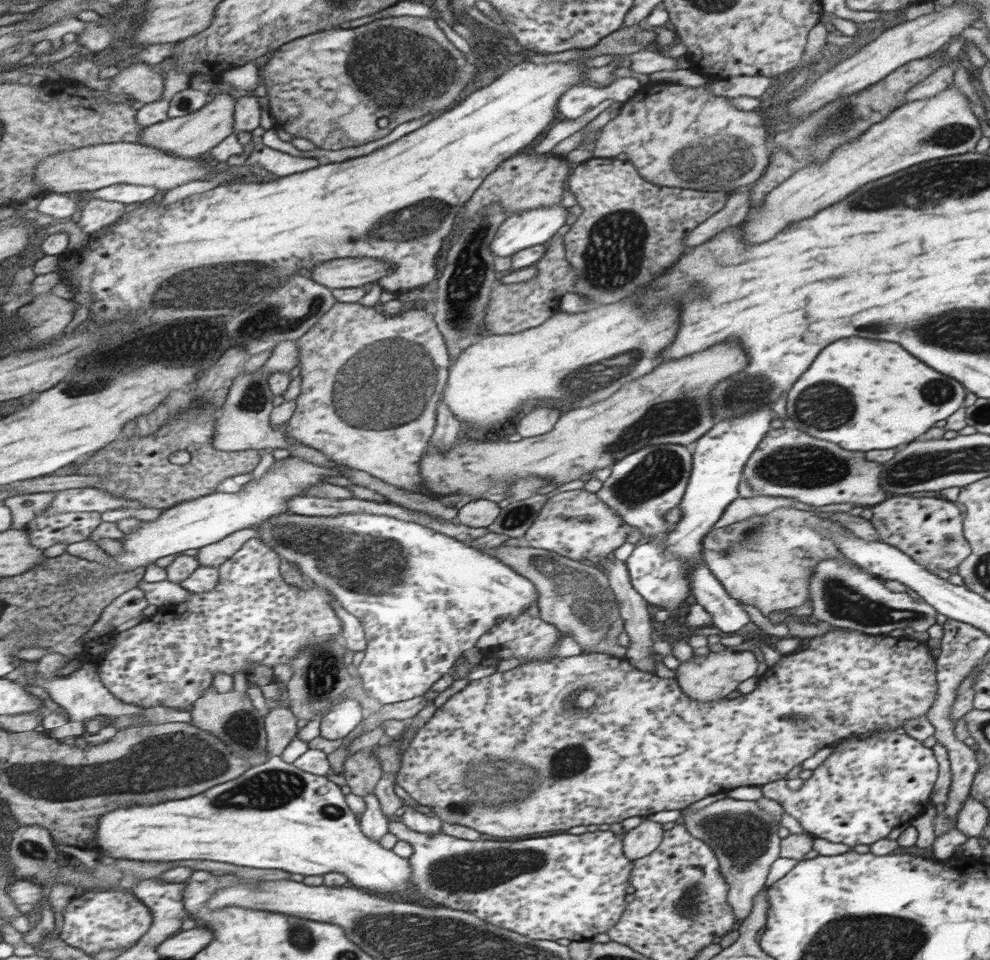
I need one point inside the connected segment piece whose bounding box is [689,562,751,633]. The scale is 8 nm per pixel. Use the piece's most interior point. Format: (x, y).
(729, 616)

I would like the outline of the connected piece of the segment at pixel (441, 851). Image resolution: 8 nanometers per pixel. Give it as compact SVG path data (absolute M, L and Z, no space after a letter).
M396 821L389 822L389 832L394 833L398 840L408 841L412 845L413 853L409 858L409 862L413 868L418 893L438 905L448 906L452 910L470 912L470 914L476 915L478 919L517 932L517 934L526 936L530 940L557 941L565 938L575 942L590 941L597 934L608 933L610 929L617 925L618 921L621 921L624 908L629 907L628 902L626 902L626 888L630 886L630 880L632 879L633 861L626 858L624 854L623 840L617 838L608 827L601 827L595 832L585 832L584 834L556 834L556 836L544 836L544 838L522 838L522 840L512 840L512 842L510 840L488 840L486 837L479 840L464 840L446 835L443 832L429 835L419 833L404 823Z

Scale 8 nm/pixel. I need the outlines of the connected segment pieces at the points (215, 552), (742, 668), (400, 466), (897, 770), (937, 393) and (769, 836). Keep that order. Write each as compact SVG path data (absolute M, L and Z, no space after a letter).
M252 528L239 531L221 542L206 546L204 549L199 549L197 557L202 567L208 565L220 569L221 566L224 566L238 551L242 550L246 543L257 536L258 532L252 530Z
M725 649L718 653L710 651L708 655L694 656L686 662L681 662L675 670L676 680L690 698L698 702L710 702L726 698L730 692L737 690L740 682L756 676L758 660L752 651L732 651Z
M338 302L297 343L301 348L303 391L297 398L298 410L285 428L286 434L321 450L337 464L366 472L414 494L429 494L421 478L420 464L425 460L430 442L434 442L438 404L446 398L449 368L454 362L454 358L450 358L450 342L446 342L438 330L434 311L416 306L395 315L388 314L382 307Z
M886 726L882 730L878 730L881 735L879 738L868 737L867 739L859 739L857 742L852 743L849 747L840 749L840 751L833 752L825 761L813 770L812 777L805 780L804 785L797 791L790 791L790 794L782 800L781 805L785 810L786 816L792 816L800 822L802 828L806 833L811 833L814 837L826 838L830 842L842 842L849 847L858 846L858 844L871 845L874 842L878 842L881 839L886 838L890 834L890 830L894 830L896 826L900 827L900 824L912 820L916 814L920 814L926 804L928 804L928 798L932 794L932 788L934 788L934 782L936 782L936 774L938 774L939 762L936 760L931 748L922 746L922 741L914 740L909 735L897 734L891 726Z
M846 338L822 350L822 358L810 366L810 374L806 374L806 378L802 378L802 382L798 382L798 386L787 393L786 409L789 424L797 430L824 441L838 442L838 446L846 446L846 450L868 452L888 450L916 440L938 420L946 420L959 410L966 392L968 390L963 384L932 370L896 342Z
M725 797L716 800L699 811L690 811L682 815L684 825L690 833L710 842L714 850L718 850L718 858L722 858L722 875L730 878L730 907L738 916L739 924L749 918L754 896L764 891L766 876L770 872L770 864L780 858L780 850L772 850L780 846L778 823L775 818L760 808L756 801L737 800Z

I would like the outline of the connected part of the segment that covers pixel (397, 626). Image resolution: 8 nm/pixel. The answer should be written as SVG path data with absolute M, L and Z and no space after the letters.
M282 513L278 515L262 528L262 542L267 546L273 546L281 554L281 558L295 562L301 566L302 575L306 576L308 581L317 586L325 586L336 598L338 602L344 605L344 608L350 614L356 616L363 626L367 645L365 656L359 666L355 668L354 675L362 679L361 696L371 697L383 705L394 704L410 700L414 697L422 697L430 690L430 687L444 677L444 674L454 666L454 662L466 652L468 648L477 646L477 642L482 636L489 632L500 622L520 616L526 609L538 599L535 583L528 578L516 573L512 566L504 563L496 555L486 554L480 549L470 547L460 539L450 538L449 535L440 534L440 532L430 530L429 527L422 526L420 523L397 519L391 516L360 513L360 514L341 514L337 517L317 517L306 516L294 513Z

